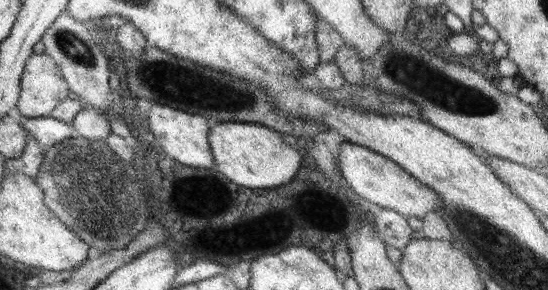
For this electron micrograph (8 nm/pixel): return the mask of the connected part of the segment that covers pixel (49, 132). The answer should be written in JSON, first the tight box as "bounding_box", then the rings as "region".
{"bounding_box":[20,116,75,149],"region":[[[22,116],[20,124],[26,129],[28,137],[34,136],[38,143],[46,145],[46,149],[75,135],[72,125],[69,126],[52,116],[36,119]]]}

